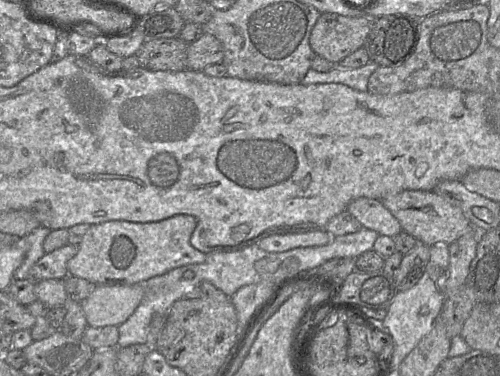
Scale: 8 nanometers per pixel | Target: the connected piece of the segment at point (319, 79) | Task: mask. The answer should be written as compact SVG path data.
M370 61L356 69L339 68L339 65L334 65L328 72L318 72L310 68L301 84L340 83L357 91L368 91L369 77L379 66Z

